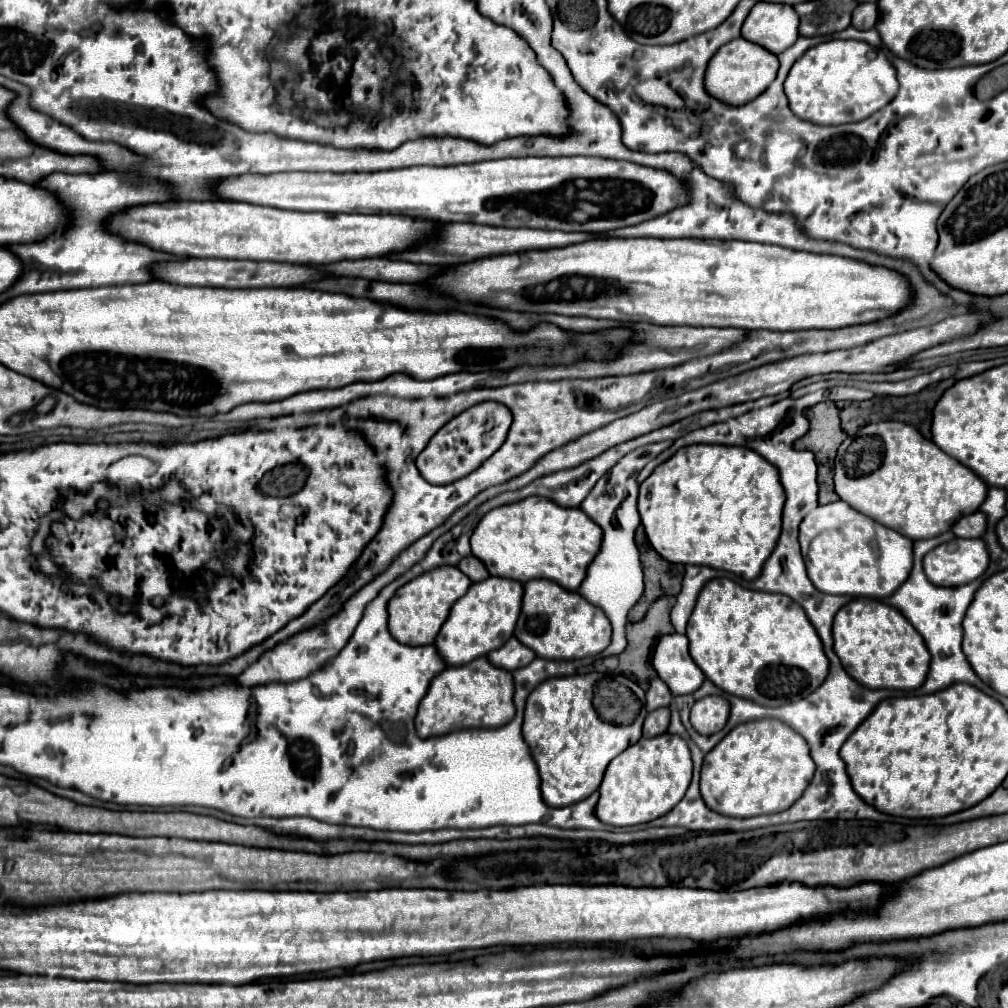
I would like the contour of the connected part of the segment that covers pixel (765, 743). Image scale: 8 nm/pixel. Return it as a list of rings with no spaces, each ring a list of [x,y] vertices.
[[[763,718],[733,728],[709,754],[701,770],[701,796],[713,812],[735,818],[787,810],[811,782],[815,762],[805,738],[775,718]]]

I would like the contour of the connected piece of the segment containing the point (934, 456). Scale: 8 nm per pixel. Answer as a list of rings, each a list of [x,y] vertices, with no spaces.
[[[875,422],[863,426],[855,436],[849,436],[837,450],[835,458],[835,492],[851,508],[871,516],[875,522],[893,528],[895,532],[923,540],[933,538],[949,530],[955,520],[977,512],[987,496],[987,484],[975,476],[969,468],[959,464],[955,458],[939,450],[931,440],[925,440],[913,426],[903,422]]]

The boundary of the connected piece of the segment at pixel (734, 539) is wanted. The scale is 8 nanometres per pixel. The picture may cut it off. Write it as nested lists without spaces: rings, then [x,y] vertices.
[[[685,446],[659,464],[639,488],[641,524],[659,556],[671,564],[699,564],[733,572],[745,580],[755,580],[761,574],[765,560],[777,544],[783,502],[777,468],[757,452],[741,446]]]

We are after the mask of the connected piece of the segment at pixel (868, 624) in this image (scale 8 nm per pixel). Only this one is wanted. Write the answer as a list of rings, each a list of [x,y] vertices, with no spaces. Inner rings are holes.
[[[865,598],[851,600],[835,614],[833,640],[845,672],[871,690],[915,690],[925,682],[931,656],[919,632],[893,606]]]

